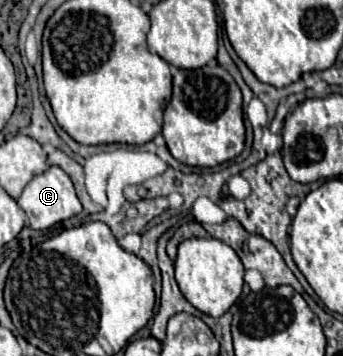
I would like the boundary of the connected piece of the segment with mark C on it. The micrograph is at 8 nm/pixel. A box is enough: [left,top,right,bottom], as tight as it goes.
[18,167,82,229]

